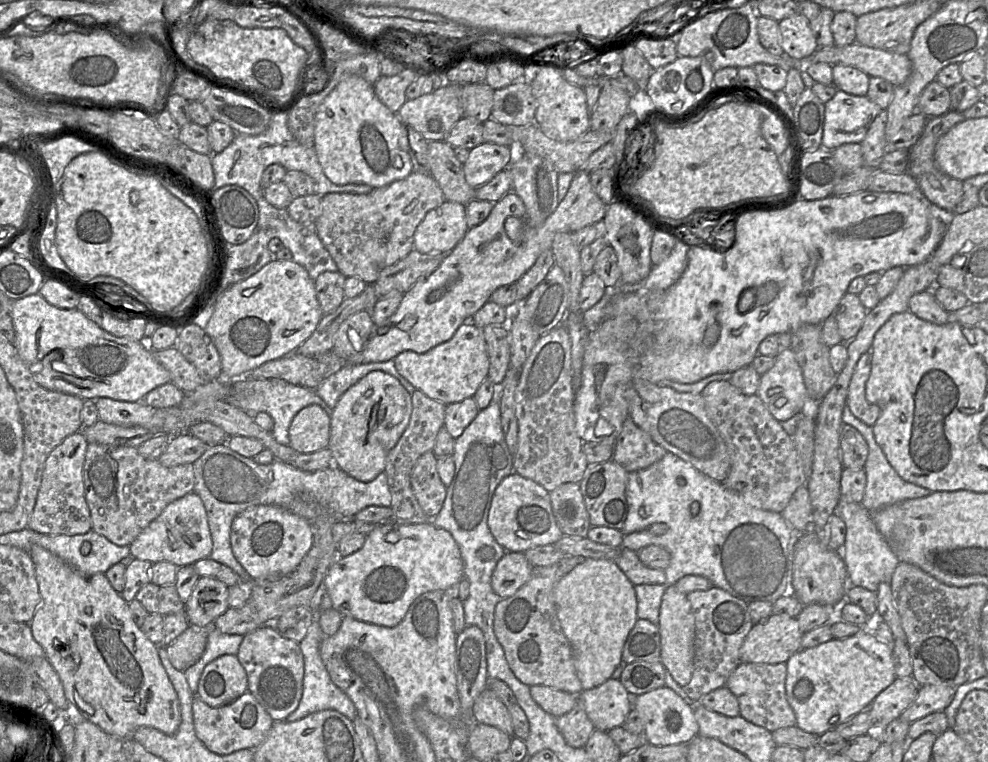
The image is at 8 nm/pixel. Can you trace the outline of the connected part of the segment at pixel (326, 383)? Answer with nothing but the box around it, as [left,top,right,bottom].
[314,359,414,410]

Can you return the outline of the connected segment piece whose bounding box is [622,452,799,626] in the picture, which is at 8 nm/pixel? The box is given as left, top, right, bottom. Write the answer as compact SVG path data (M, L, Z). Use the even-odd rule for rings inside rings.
M667 452L664 457L652 464L651 466L640 469L636 471L632 471L628 474L627 486L626 486L626 499L628 503L628 514L624 523L624 527L622 532L625 534L640 532L646 530L650 525L655 523L665 523L668 525L669 529L666 534L658 536L657 543L653 545L661 546L665 548L670 553L670 564L664 570L666 574L666 583L665 584L640 584L635 585L635 593L637 598L637 617L639 619L645 619L650 621L651 623L659 626L659 615L660 615L660 607L662 603L662 598L667 588L667 585L675 584L679 579L686 575L698 575L707 578L714 587L721 588L732 596L744 601L748 605L752 602L756 601L768 601L774 603L780 597L791 592L791 582L792 582L792 570L793 570L793 556L794 556L794 548L796 544L796 536L799 533L795 532L789 524L785 521L781 513L771 512L756 508L746 502L743 497L732 491L727 489L722 483L713 480L707 475L701 473L696 468L694 468L690 463L682 460L677 455ZM683 477L686 479L686 484L684 486L680 486L677 483L677 478ZM693 502L698 502L700 505L699 513L696 516L692 516L690 512L690 505Z

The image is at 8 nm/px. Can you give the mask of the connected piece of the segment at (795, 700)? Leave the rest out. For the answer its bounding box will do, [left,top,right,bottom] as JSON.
[786,627,896,735]

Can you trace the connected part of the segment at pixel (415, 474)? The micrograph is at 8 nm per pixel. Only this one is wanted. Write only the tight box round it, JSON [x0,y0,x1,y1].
[411,450,447,520]

